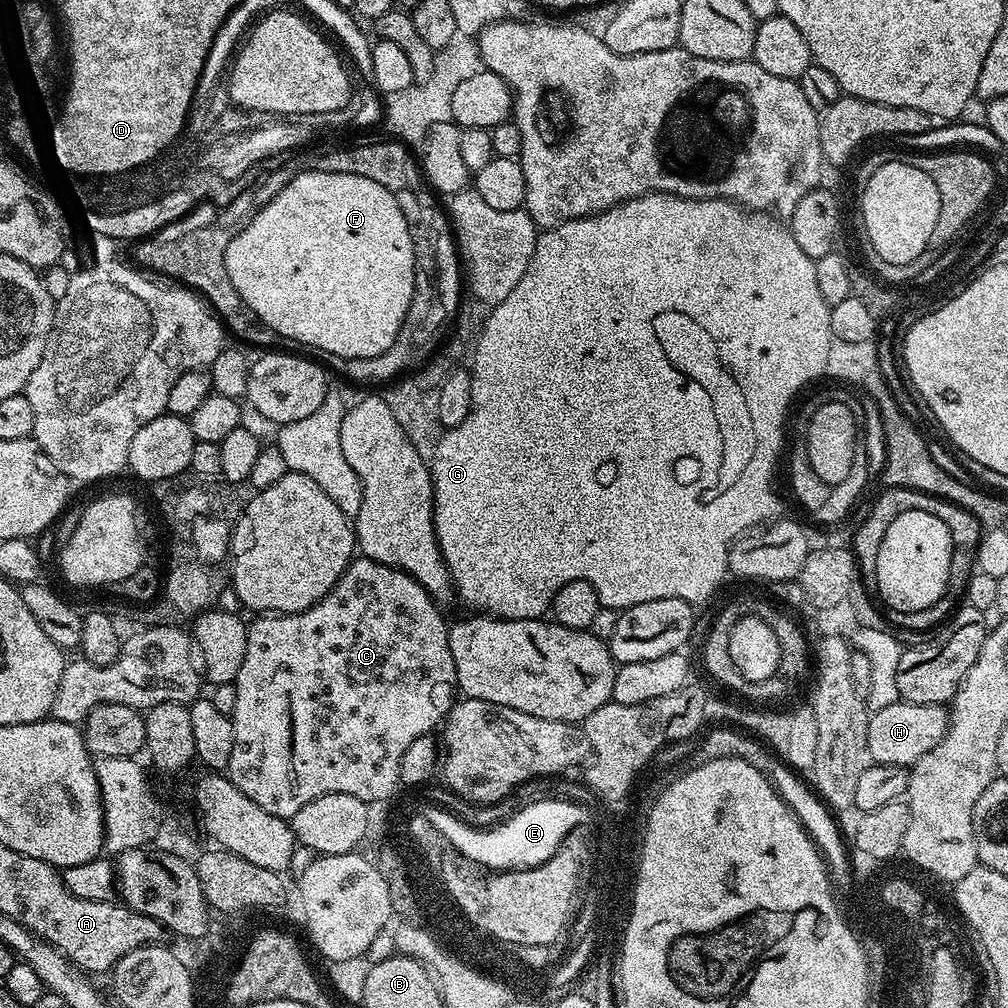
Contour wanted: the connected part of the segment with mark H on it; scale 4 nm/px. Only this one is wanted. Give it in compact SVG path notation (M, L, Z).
M898 703L894 706L875 709L868 717L866 746L869 748L869 761L873 764L894 764L911 766L917 764L942 738L948 729L950 712L945 705L918 706Z

